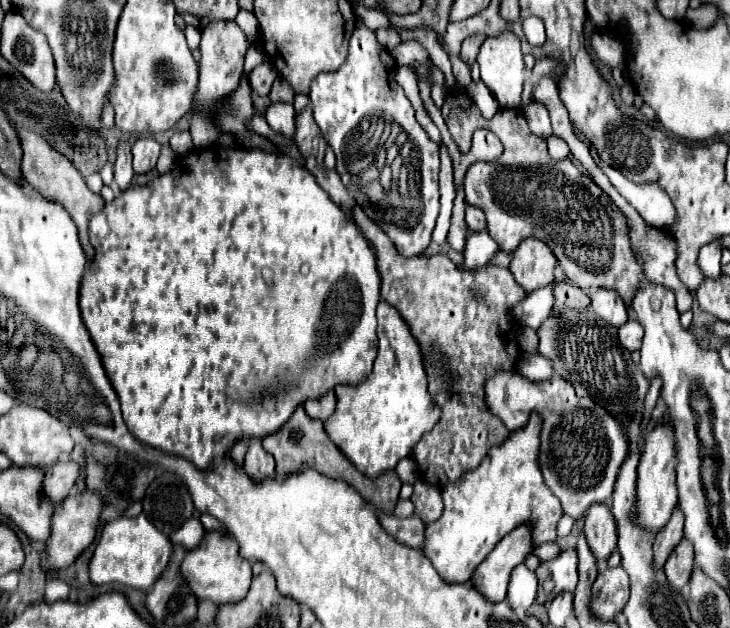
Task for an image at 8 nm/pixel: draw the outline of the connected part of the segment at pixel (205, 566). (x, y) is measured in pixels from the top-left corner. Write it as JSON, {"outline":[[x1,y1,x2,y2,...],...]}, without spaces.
{"outline":[[218,530,206,532,204,538,200,540,200,544,184,556,184,560,180,564,180,574,190,588,190,594,198,602,210,600,214,604,240,602,248,592,248,584,252,582,250,562,240,558,236,540,232,540,230,536,224,536,224,532,218,532]]}

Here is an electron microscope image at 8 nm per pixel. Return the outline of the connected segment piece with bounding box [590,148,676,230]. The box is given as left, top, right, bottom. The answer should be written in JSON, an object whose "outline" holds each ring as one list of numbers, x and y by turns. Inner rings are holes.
{"outline":[[590,148,592,160,598,164,598,168,610,178,610,182,616,186,616,190,638,210,638,214,656,228,668,230,676,222,676,210,670,202,668,194,658,184,636,184,628,182,620,172,616,172,612,166,608,166,604,160,600,160]]}

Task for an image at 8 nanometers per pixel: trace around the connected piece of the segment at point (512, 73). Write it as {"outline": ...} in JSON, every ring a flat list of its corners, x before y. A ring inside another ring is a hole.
{"outline":[[500,34,498,44,490,44,490,50,480,50,476,62,482,82,494,94,500,108,520,108,526,74,520,40,512,34]]}

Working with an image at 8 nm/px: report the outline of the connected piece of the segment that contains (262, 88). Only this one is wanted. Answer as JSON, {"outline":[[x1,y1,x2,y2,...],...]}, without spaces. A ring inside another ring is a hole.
{"outline":[[260,64,260,66,256,66,250,72,248,80,250,80,252,90,258,96,268,96,270,94,270,88,272,88,272,82,276,80,276,76,278,76,278,72,276,72,276,68,272,64]]}

